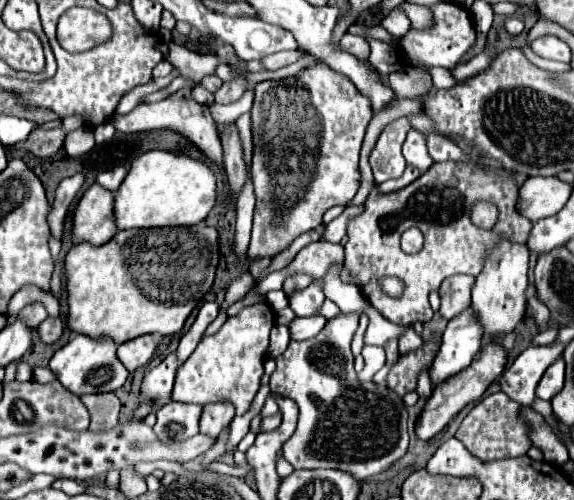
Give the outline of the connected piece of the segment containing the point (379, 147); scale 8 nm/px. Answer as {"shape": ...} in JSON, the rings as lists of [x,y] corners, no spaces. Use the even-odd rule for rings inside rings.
{"shape":[[[398,118],[380,132],[368,158],[374,180],[378,184],[384,180],[402,176],[406,168],[406,160],[402,156],[402,144],[408,130],[410,130],[410,122],[406,118]]]}

